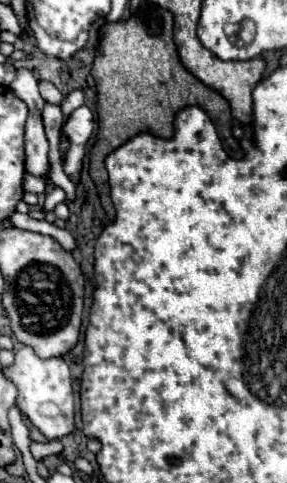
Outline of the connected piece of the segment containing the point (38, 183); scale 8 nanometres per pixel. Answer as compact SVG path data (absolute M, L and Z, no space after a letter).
M25 174L25 178L23 178L23 188L25 188L25 192L41 194L45 192L45 186L47 186L47 178L45 178L45 176Z

